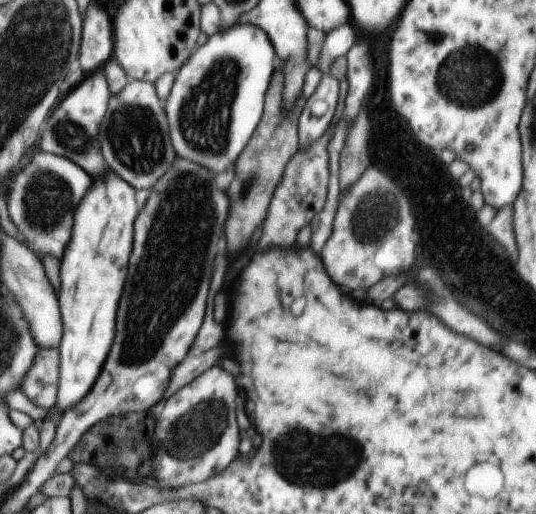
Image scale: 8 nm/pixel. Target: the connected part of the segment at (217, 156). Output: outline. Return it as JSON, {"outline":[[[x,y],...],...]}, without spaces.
{"outline":[[[239,22],[208,37],[207,42],[199,47],[194,56],[173,73],[173,86],[163,105],[170,143],[177,157],[213,171],[215,177],[223,177],[225,169],[229,165],[234,166],[259,123],[265,93],[269,89],[273,73],[279,69],[280,64],[274,55],[269,38],[253,25]]]}

